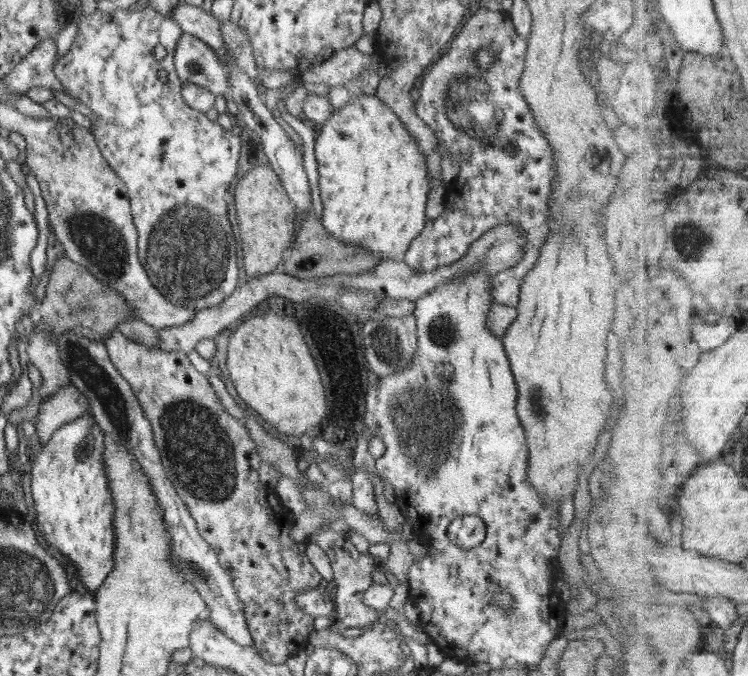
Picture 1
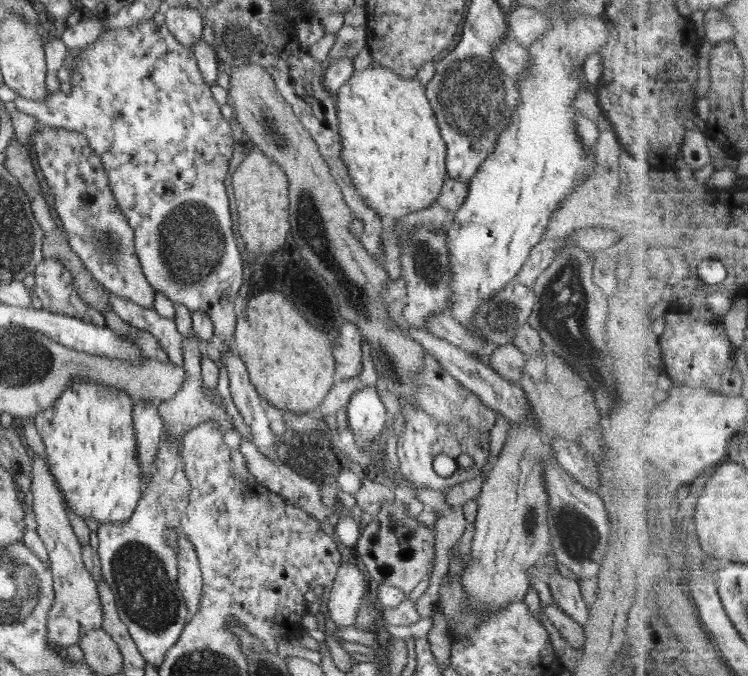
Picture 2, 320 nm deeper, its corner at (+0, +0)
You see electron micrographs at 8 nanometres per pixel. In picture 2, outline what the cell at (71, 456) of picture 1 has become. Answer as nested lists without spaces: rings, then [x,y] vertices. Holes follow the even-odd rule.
[[[73,380],[71,384],[67,384],[67,388],[63,390],[63,394],[55,400],[55,402],[48,406],[47,409],[39,411],[33,416],[34,430],[42,438],[43,445],[45,446],[45,455],[47,458],[48,469],[51,474],[56,478],[55,484],[60,490],[60,494],[65,496],[67,500],[67,506],[71,506],[71,510],[82,519],[95,518],[97,524],[101,523],[122,523],[127,520],[133,509],[135,508],[136,502],[142,492],[142,482],[140,481],[140,469],[137,460],[135,460],[135,442],[136,436],[132,425],[132,403],[134,400],[130,399],[123,390],[119,388],[111,388],[111,386],[103,386],[103,384],[97,384],[97,382],[79,382],[79,380]]]

